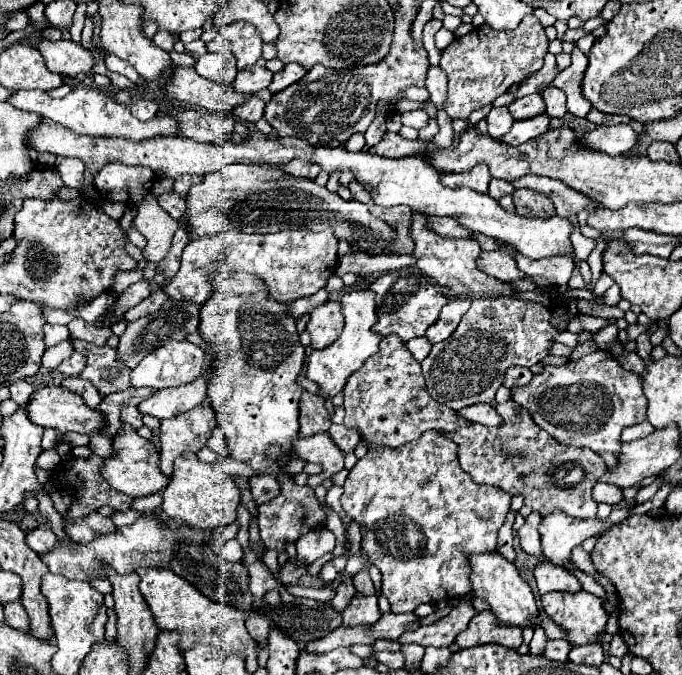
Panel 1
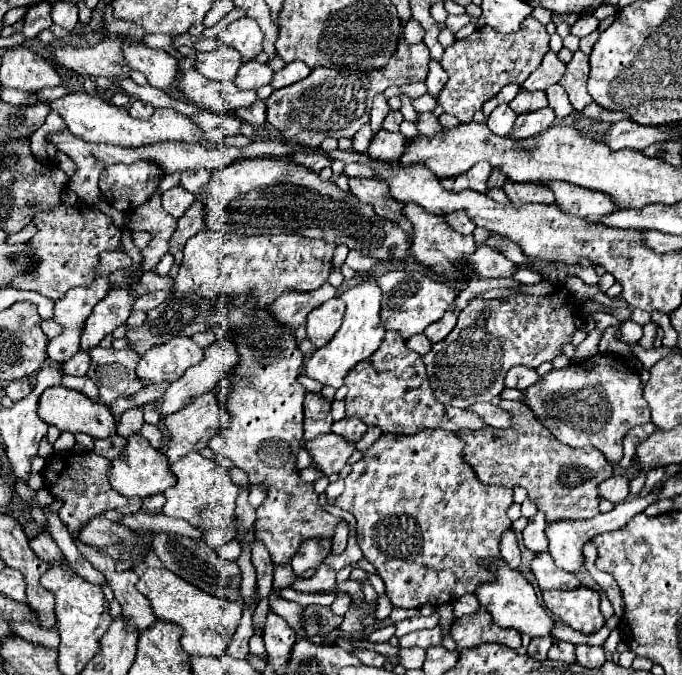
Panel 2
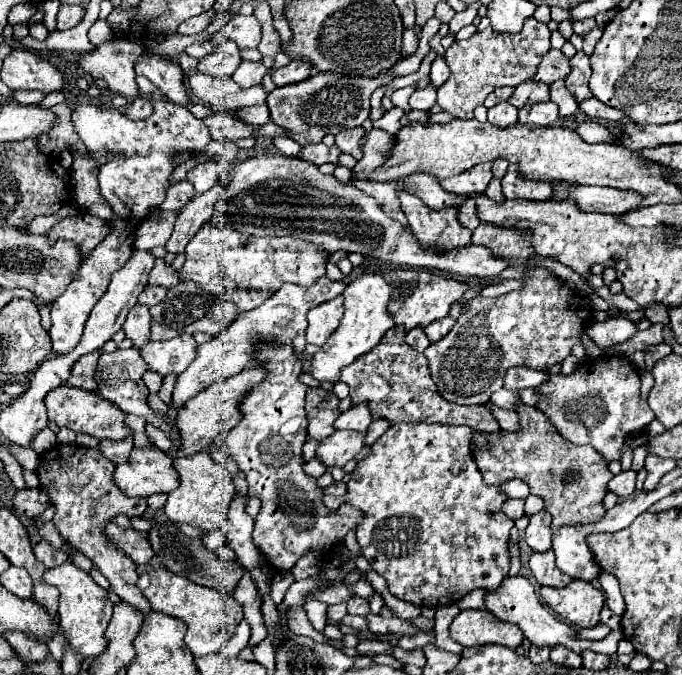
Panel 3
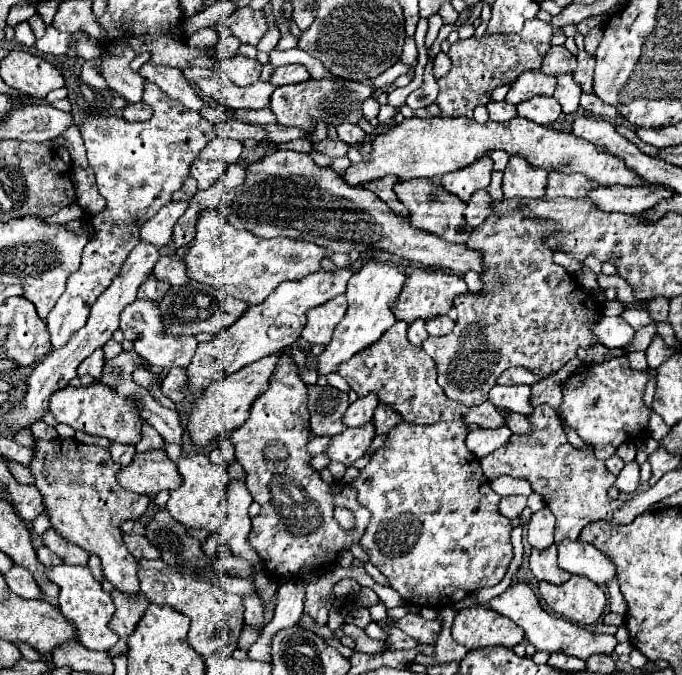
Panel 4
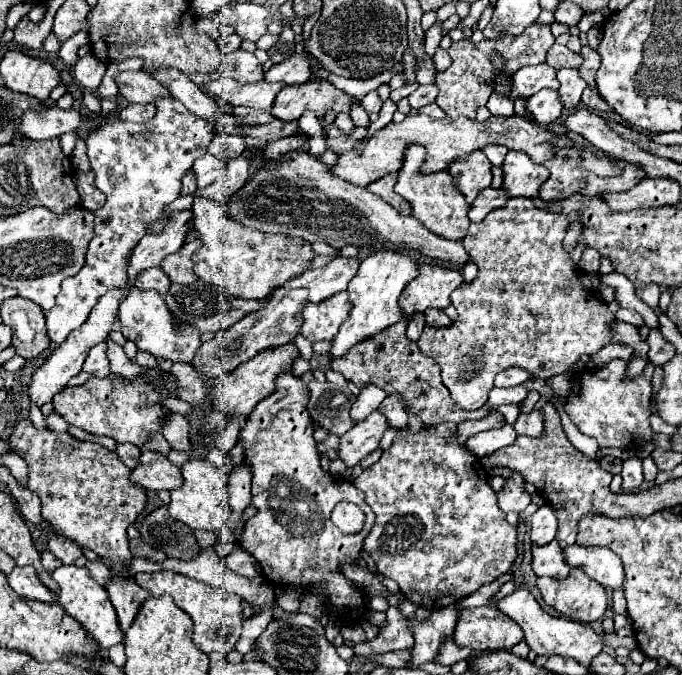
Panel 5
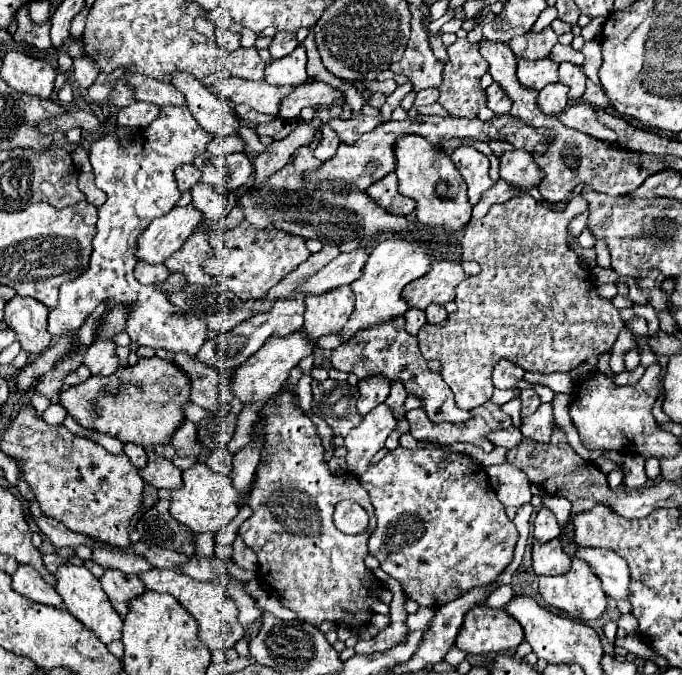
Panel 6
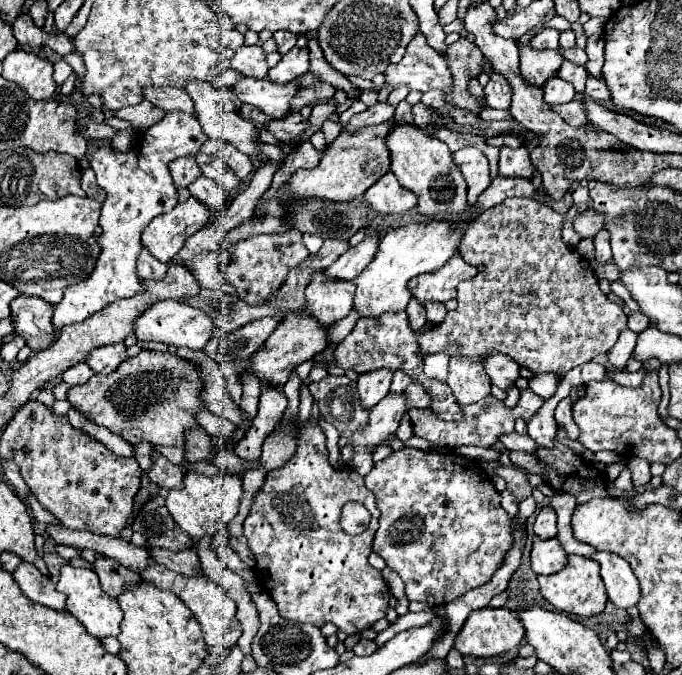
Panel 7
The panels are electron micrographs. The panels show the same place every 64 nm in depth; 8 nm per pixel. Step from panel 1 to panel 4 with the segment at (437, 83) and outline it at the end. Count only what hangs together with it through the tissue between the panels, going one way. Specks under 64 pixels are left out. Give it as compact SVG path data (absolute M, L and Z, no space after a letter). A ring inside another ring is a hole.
M444 52L436 54L436 58L434 58L434 76L440 78L440 76L444 76L448 70L450 70L450 58L448 58L448 54L444 54Z

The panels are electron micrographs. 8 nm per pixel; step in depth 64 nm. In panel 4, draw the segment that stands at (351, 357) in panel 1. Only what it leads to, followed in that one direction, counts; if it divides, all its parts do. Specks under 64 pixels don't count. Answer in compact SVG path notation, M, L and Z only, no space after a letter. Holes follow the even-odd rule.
M368 260L358 272L352 274L348 280L346 300L348 300L348 312L342 318L340 326L336 326L336 332L332 336L332 342L326 346L326 350L318 356L318 372L330 374L336 370L336 366L356 352L368 348L374 344L392 324L396 324L396 316L392 310L392 304L396 302L408 274L400 264L382 262L382 260Z

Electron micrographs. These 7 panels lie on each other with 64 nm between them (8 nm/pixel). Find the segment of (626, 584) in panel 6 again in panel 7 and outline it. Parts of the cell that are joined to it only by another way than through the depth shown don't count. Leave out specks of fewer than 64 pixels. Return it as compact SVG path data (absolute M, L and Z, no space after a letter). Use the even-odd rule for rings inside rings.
M596 552L592 558L600 562L600 576L606 584L608 600L620 610L638 606L642 590L630 564L610 552Z

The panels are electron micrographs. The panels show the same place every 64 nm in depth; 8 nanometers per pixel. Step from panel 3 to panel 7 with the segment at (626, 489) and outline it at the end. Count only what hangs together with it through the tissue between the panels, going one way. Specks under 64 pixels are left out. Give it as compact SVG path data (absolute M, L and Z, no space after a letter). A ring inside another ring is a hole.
M630 458L628 468L630 468L630 472L632 472L634 486L646 486L646 484L650 482L652 474L650 474L650 462L648 462L648 460L642 460L642 458Z

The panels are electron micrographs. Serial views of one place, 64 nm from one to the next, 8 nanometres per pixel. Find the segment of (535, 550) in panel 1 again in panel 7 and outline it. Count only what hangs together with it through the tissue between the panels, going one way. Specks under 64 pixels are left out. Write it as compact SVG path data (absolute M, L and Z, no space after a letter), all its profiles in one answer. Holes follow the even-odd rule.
M544 506L534 522L534 534L540 538L556 536L556 512L552 506Z

